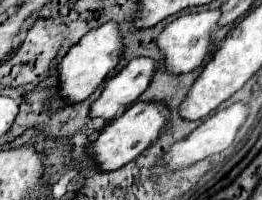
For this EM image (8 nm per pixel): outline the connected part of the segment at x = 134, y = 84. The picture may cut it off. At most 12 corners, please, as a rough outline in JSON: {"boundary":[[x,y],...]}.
{"boundary":[[151,57],[129,61],[91,105],[91,117],[115,119],[149,87]]}

